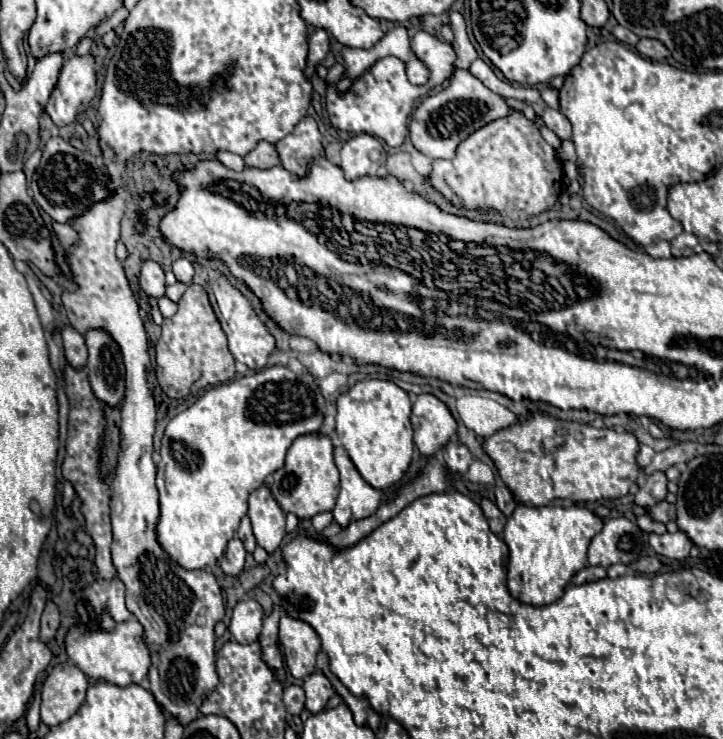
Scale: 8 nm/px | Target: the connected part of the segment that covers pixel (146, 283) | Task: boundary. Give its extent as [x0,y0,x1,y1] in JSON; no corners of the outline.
[140,261,166,299]

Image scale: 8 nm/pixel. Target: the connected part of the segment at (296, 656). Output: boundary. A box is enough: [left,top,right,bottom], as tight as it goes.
[280,615,320,677]

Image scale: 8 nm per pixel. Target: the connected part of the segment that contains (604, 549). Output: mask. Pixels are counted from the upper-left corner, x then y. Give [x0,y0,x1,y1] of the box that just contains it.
[588,517,644,567]

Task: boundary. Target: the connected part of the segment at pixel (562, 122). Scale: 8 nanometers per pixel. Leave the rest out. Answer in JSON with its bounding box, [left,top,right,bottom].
[542,107,572,141]

